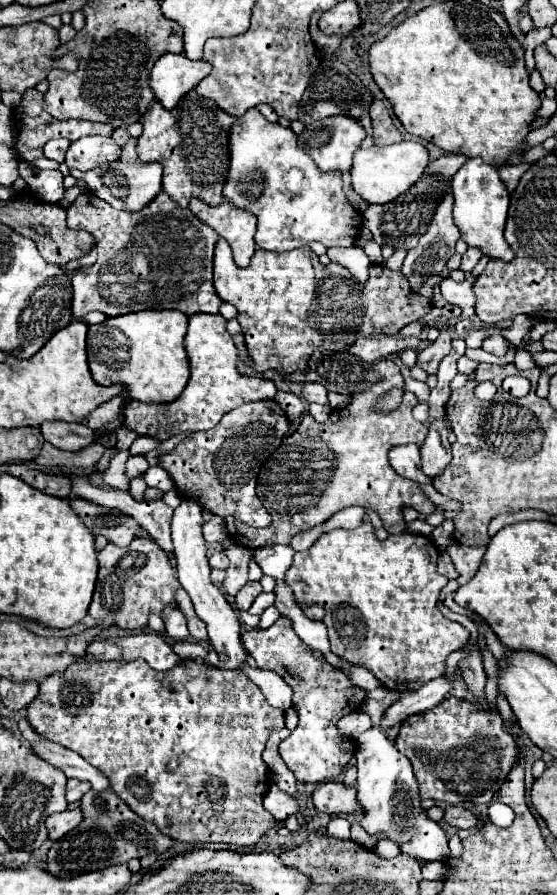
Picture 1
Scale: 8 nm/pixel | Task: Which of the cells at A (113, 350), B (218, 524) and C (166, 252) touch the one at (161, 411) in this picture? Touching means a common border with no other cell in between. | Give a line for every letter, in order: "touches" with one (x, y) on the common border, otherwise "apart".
A: touches (189, 372)
B: apart
C: touches (203, 313)

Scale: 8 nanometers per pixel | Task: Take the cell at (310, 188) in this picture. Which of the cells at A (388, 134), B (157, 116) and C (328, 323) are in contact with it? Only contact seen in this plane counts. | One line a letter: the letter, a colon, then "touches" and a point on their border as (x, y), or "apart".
A: apart
B: touches (229, 158)
C: touches (283, 250)

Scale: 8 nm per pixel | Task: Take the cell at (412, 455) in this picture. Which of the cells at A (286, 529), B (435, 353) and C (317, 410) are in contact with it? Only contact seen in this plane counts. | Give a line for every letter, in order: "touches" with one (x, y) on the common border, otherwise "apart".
A: touches (395, 470)
B: apart
C: apart

